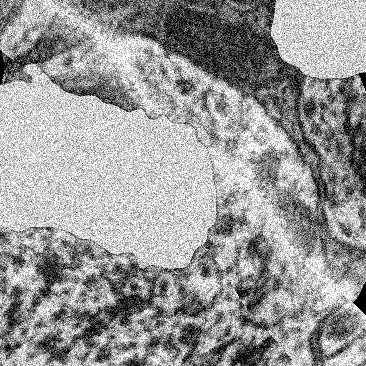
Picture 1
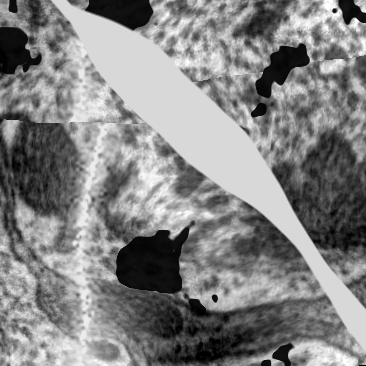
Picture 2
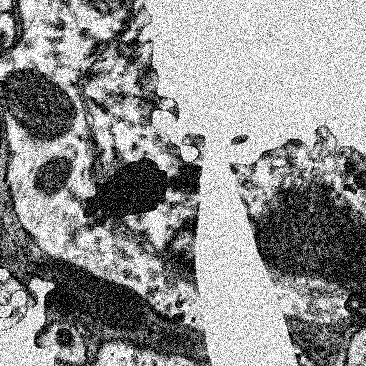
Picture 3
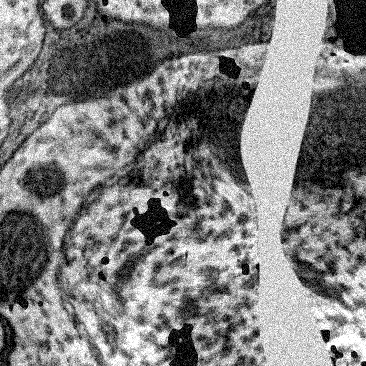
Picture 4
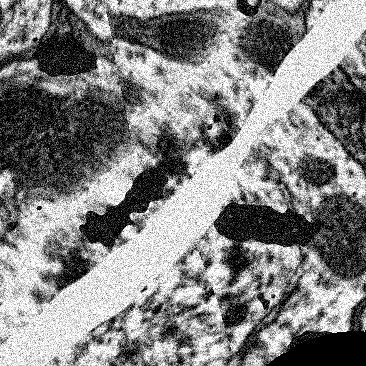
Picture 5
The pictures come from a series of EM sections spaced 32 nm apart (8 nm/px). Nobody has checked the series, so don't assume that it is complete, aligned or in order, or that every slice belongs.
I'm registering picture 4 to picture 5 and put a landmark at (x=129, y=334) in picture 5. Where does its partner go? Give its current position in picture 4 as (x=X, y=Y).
(x=236, y=310)

